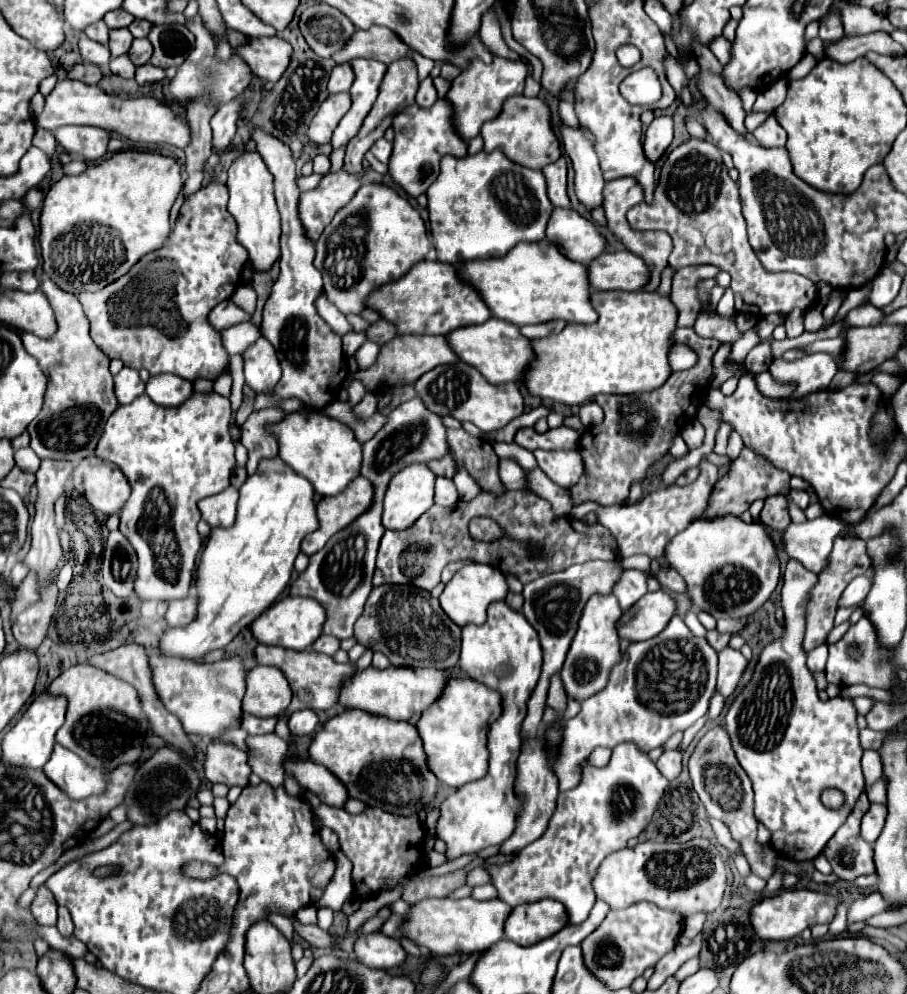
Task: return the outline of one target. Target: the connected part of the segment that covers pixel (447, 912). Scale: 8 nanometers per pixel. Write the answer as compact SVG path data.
M426 898L410 908L404 922L404 936L418 946L426 946L436 956L480 952L492 944L504 940L504 920L508 918L510 906L500 898L478 902L474 898L450 900L450 898Z

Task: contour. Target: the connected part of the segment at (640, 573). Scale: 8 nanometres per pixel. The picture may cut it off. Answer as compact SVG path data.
M624 570L620 580L616 582L616 588L612 590L614 596L620 602L622 610L628 610L636 600L640 600L648 590L646 590L646 580L648 580L648 572L644 570Z

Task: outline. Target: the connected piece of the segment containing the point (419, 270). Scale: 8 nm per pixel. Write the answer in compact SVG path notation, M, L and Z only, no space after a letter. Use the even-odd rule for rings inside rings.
M422 260L412 270L392 284L374 290L368 298L368 306L378 310L386 320L398 326L398 334L450 334L460 326L482 324L492 318L480 292L470 284L464 284L458 276L458 268L442 262Z

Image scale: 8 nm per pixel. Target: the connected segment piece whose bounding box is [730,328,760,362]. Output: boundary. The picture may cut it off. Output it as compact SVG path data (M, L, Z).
M756 328L748 330L742 334L740 340L736 340L736 344L732 344L732 352L730 352L730 360L732 362L742 362L746 358L746 354L760 342L760 336L756 332Z

